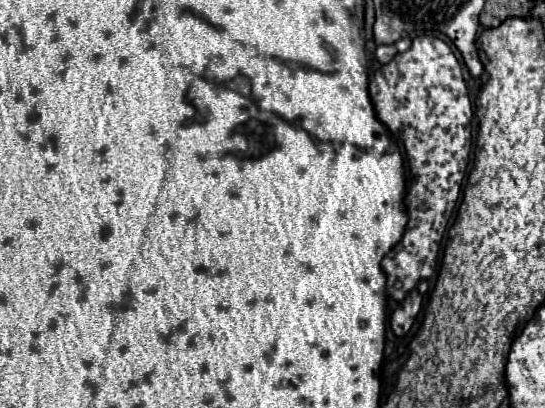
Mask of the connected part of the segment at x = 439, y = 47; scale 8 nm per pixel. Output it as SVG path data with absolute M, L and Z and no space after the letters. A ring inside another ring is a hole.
M434 36L414 38L410 50L396 54L392 62L382 66L370 82L370 100L380 122L394 138L404 142L410 166L408 224L402 240L382 258L388 294L402 302L420 280L436 272L440 242L460 196L470 158L472 104L454 52L444 40Z

